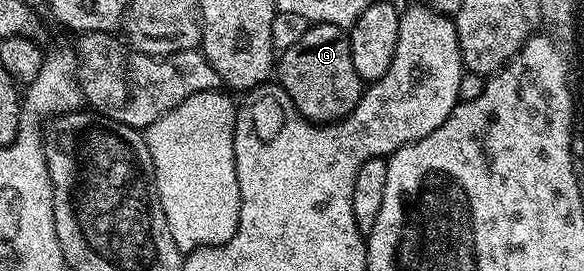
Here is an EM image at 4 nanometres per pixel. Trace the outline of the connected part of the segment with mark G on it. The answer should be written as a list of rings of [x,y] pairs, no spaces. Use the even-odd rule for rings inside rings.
[[[328,22],[308,25],[305,36],[301,36],[293,48],[278,55],[277,82],[291,97],[300,114],[308,122],[316,124],[338,122],[346,114],[351,114],[359,103],[359,95],[365,89],[364,83],[357,76],[357,68],[353,68],[349,37],[344,27]]]

